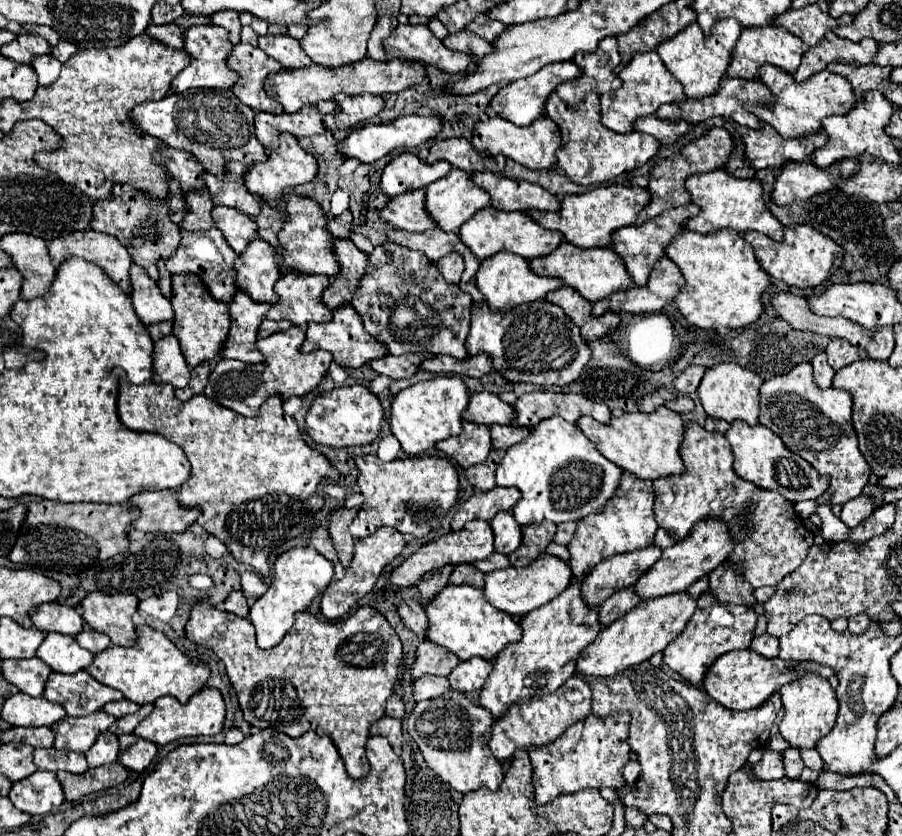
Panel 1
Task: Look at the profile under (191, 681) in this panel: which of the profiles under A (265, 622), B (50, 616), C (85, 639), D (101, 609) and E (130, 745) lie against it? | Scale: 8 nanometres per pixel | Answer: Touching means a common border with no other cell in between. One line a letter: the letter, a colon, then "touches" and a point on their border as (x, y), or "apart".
A: apart
B: apart
C: touches (103, 650)
D: touches (129, 646)
E: apart

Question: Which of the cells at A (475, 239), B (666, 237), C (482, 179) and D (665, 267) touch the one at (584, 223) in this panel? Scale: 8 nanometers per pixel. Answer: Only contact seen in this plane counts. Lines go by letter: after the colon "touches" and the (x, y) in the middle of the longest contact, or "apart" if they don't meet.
A: touches (544, 226)
B: touches (618, 230)
C: touches (547, 211)
D: apart

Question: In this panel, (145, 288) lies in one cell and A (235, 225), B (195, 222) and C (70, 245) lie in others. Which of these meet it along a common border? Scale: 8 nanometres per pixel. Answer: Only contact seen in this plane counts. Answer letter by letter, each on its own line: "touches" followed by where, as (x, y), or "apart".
A: apart
B: apart
C: touches (130, 279)

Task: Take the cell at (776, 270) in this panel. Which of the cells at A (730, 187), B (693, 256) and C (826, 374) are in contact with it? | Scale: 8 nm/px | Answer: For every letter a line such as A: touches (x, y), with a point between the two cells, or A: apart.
A: touches (767, 234)
B: touches (757, 257)
C: apart

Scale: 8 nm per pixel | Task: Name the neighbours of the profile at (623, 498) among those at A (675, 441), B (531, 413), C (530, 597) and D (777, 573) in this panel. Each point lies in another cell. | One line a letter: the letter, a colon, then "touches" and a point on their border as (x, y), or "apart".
A: touches (638, 476)
B: apart
C: touches (571, 569)
D: touches (652, 505)

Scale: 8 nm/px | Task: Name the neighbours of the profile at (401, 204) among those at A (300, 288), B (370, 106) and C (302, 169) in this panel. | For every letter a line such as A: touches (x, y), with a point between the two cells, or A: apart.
A: apart
B: apart
C: apart

